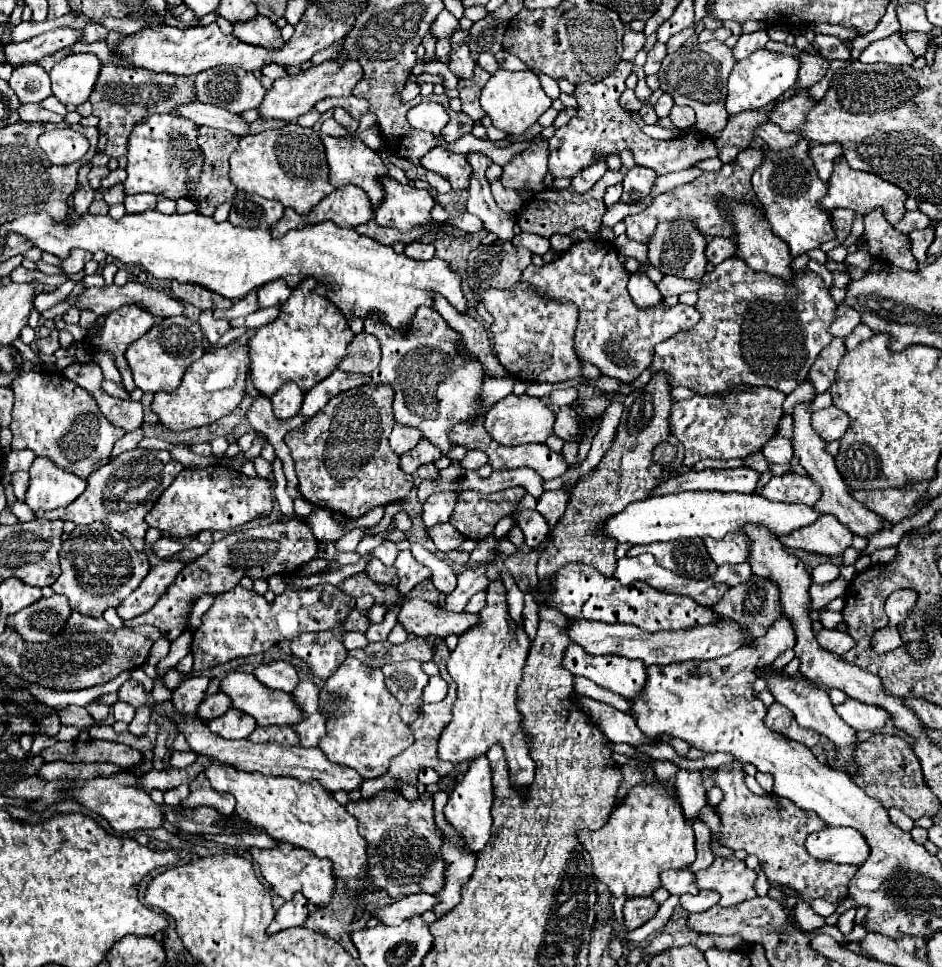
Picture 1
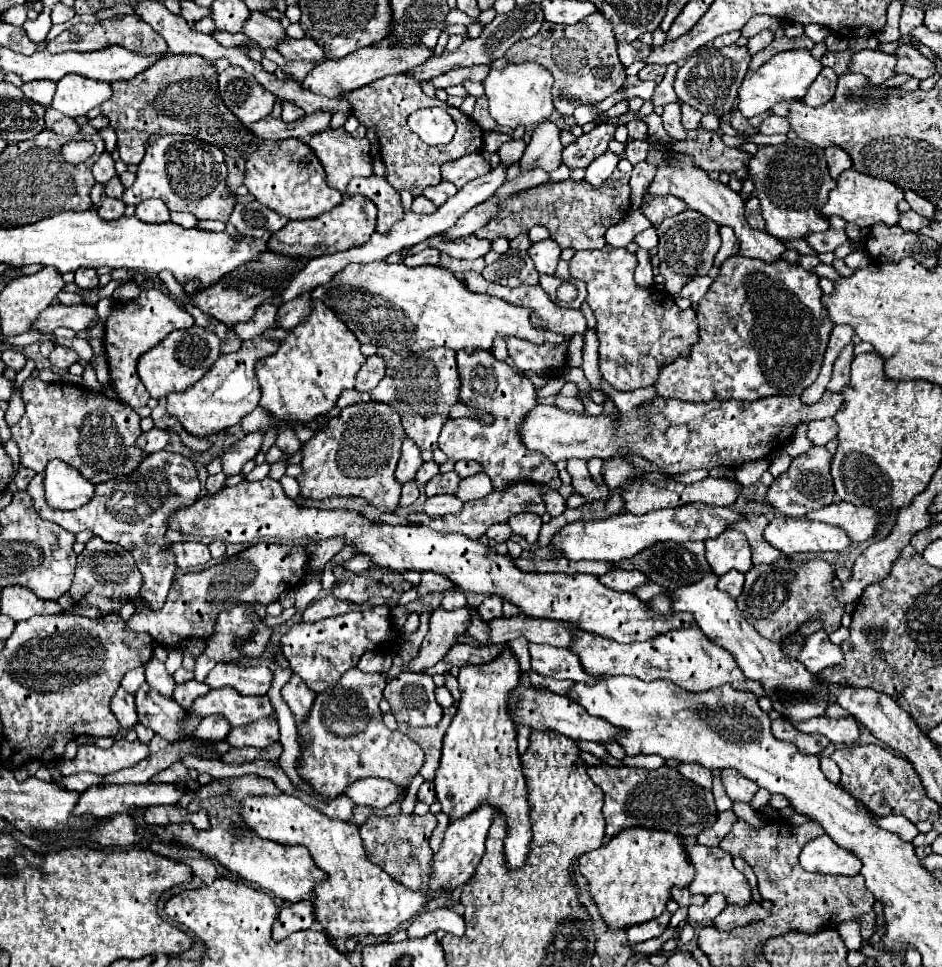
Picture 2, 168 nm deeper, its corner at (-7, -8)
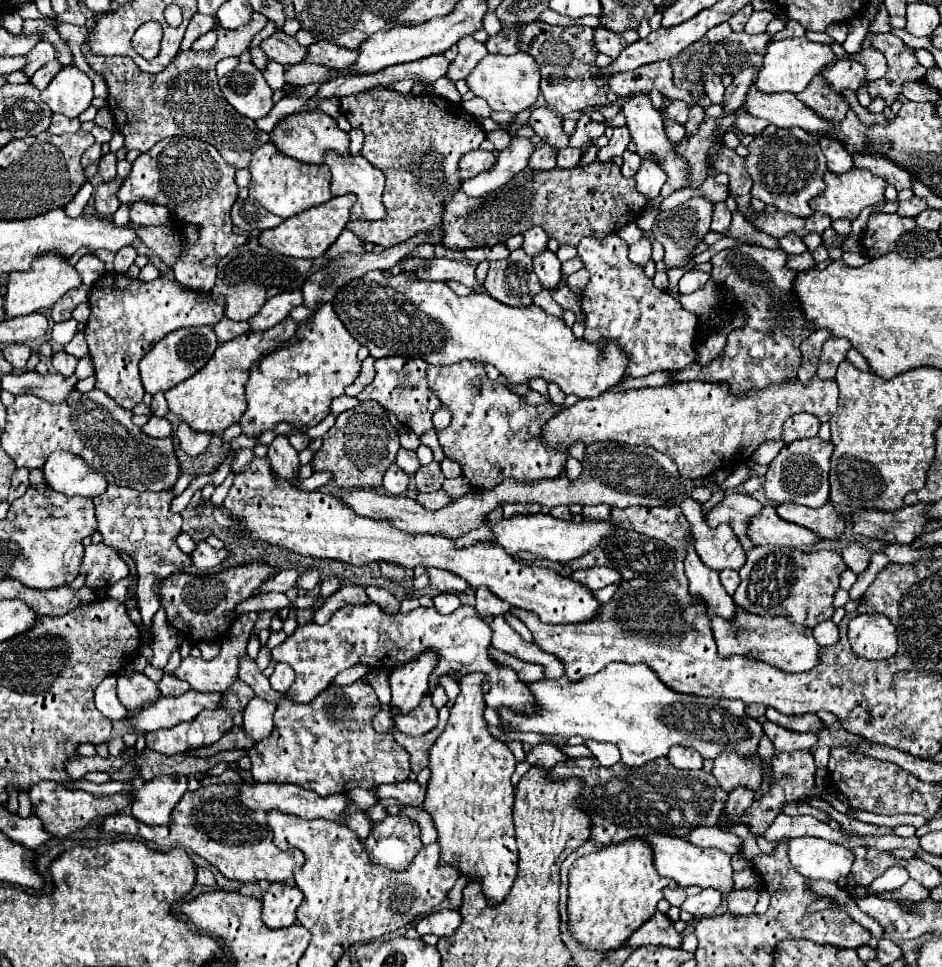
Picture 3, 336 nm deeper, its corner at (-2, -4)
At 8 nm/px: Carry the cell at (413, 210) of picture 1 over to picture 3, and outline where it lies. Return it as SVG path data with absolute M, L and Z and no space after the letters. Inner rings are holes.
M328 154L326 164L332 172L332 196L344 196L350 192L358 196L352 210L358 220L374 222L386 216L386 208L382 204L386 178L382 170L370 166L362 156L350 156L344 160L338 158L338 154Z

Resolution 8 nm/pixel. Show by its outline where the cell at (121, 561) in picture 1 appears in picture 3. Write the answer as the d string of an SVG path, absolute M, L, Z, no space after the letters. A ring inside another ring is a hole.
M90 544L84 548L80 574L86 576L86 586L92 590L104 590L114 582L128 576L130 568L120 558L118 550L106 544Z

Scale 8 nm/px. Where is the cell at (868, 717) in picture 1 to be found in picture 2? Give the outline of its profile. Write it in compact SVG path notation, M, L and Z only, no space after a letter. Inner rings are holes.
M847 716L847 718L811 718L811 720L803 720L803 722L791 722L799 732L803 734L823 734L825 738L829 738L833 744L843 742L843 744L855 744L859 738L859 726L855 722L855 718Z

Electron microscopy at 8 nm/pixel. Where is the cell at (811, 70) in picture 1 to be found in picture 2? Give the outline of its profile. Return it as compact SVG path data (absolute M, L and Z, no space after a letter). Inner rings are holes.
M823 68L821 74L811 84L811 88L807 90L803 102L807 106L823 106L835 96L835 86L837 86L837 74L831 68Z

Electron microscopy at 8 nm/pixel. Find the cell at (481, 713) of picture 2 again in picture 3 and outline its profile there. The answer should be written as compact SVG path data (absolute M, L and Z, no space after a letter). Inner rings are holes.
M470 672L460 678L460 694L450 708L446 730L430 750L430 782L424 808L432 814L442 848L442 862L456 866L468 878L482 880L490 904L502 902L518 874L518 844L512 822L514 786L510 782L516 758L508 746L488 732L484 720L482 684L486 674Z

